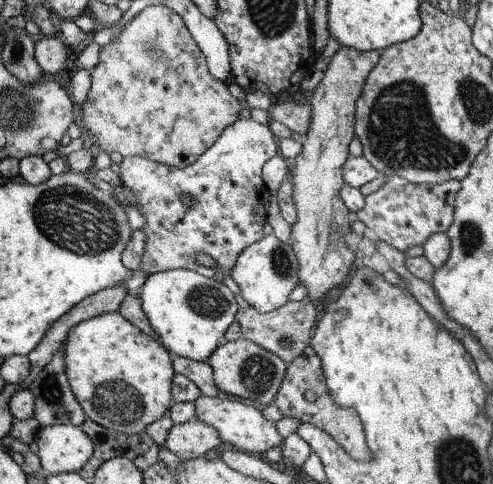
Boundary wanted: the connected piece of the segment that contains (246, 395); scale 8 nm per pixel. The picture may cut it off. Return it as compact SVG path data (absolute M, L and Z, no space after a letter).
M237 339L218 345L209 354L206 361L211 366L213 382L217 390L261 404L269 404L273 401L281 380L283 380L286 366L286 362L277 358L275 354L271 354L271 352L259 348L253 342L245 339Z

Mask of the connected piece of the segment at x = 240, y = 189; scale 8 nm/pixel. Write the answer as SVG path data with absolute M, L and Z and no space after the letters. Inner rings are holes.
M237 119L233 124L227 126L223 129L223 132L219 135L219 138L203 154L200 154L197 157L197 160L194 160L189 166L185 168L173 168L170 166L163 166L162 164L157 164L152 160L139 157L122 157L121 162L118 164L119 172L118 177L120 180L120 185L128 188L132 192L135 198L135 208L145 220L145 224L139 229L139 231L145 234L145 250L141 254L141 264L139 268L148 274L153 272L163 272L163 270L171 269L187 269L205 278L212 279L215 276L215 272L219 270L224 276L229 275L231 268L233 268L233 262L237 258L237 254L241 252L246 246L249 246L255 241L261 240L264 237L263 234L263 224L265 224L265 206L268 202L268 197L271 195L265 184L263 184L263 179L261 178L262 166L265 164L265 161L277 154L277 144L275 144L274 133L269 126L265 124L259 124L255 120ZM198 252L207 254L210 258L215 260L215 268L204 267L203 265L197 265L195 256Z

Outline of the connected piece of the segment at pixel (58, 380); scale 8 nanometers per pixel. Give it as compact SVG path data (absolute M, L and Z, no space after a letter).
M60 344L57 352L51 356L51 360L41 368L35 379L27 387L33 396L33 418L42 429L51 425L79 426L85 420L85 414L79 406L79 402L73 398L67 378L65 378L65 366L63 366L63 344Z

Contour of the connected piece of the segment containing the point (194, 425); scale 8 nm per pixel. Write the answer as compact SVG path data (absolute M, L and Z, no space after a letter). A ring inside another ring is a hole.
M195 418L171 426L163 442L163 448L182 461L199 458L208 451L219 452L224 447L213 427Z

